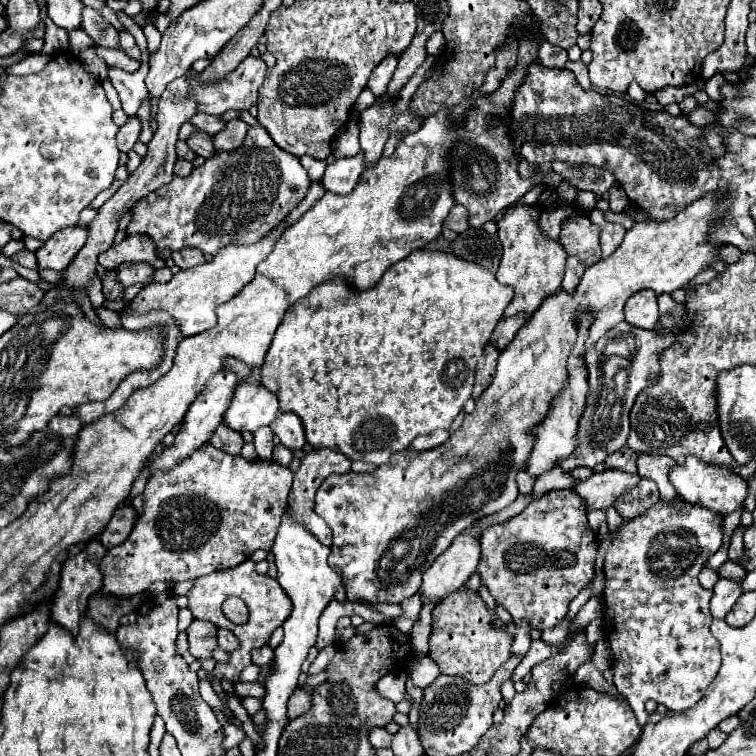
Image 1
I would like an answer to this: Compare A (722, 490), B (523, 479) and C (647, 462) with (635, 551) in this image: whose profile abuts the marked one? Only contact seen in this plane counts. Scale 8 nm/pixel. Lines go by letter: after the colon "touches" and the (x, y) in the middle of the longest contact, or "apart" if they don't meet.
A: touches (699, 505)
B: apart
C: touches (668, 500)

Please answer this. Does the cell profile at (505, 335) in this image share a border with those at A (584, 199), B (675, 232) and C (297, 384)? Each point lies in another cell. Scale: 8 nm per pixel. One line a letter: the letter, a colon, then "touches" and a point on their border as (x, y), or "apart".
A: apart
B: touches (516, 333)
C: touches (494, 328)

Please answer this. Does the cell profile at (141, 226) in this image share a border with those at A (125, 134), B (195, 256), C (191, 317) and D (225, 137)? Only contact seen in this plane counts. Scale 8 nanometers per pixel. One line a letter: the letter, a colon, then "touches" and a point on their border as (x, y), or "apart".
A: apart
B: touches (189, 246)
C: touches (249, 243)
D: touches (238, 146)

